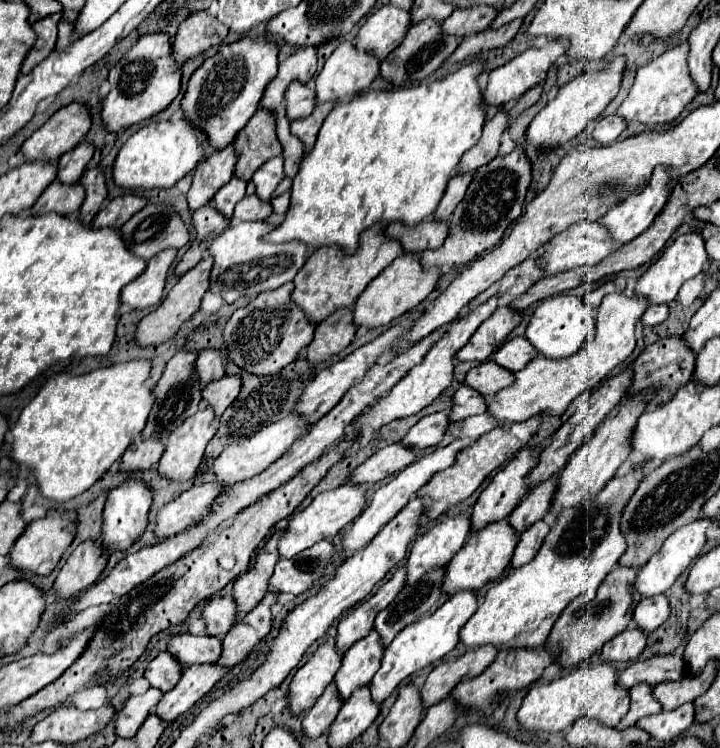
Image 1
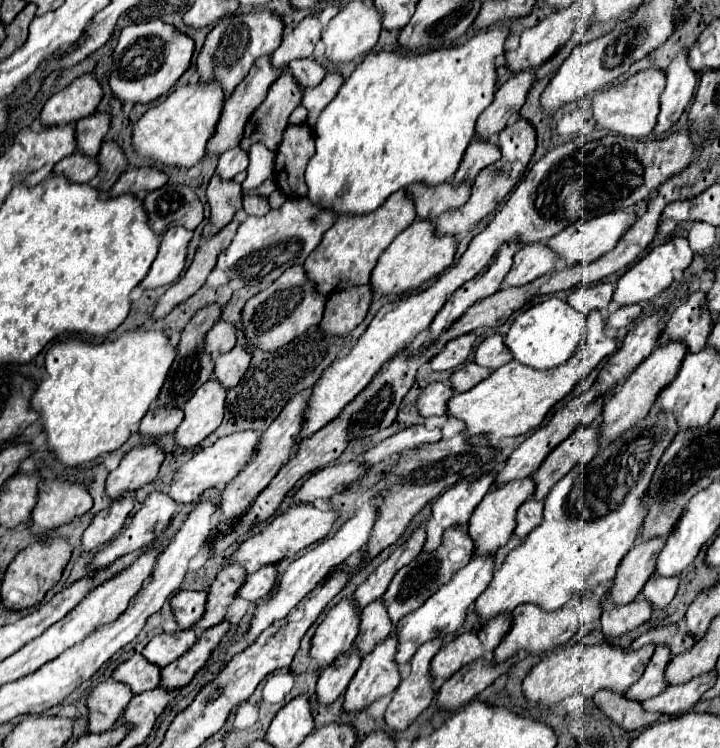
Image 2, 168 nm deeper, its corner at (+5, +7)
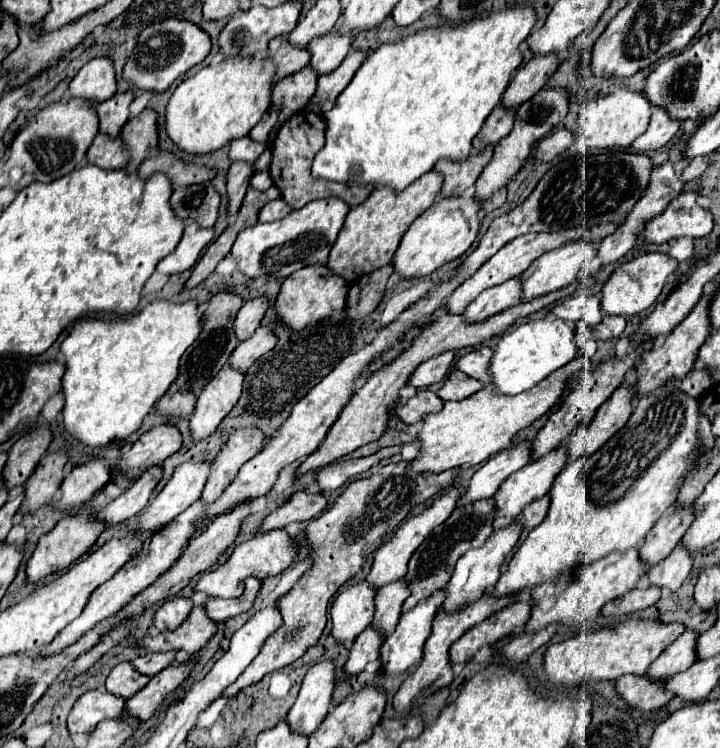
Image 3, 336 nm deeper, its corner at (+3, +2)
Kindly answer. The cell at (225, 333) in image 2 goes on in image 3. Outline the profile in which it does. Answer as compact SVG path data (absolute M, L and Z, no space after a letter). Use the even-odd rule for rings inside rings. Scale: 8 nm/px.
M254 297L244 303L244 307L240 309L240 313L234 321L234 329L236 329L236 335L240 337L240 341L248 339L254 333L254 329L262 323L262 319L266 315L266 309L268 309L266 297Z

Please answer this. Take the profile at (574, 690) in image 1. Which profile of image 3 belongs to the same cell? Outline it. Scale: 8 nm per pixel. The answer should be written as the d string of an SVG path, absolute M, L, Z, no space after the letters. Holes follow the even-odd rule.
M626 617L618 621L616 627L602 627L580 631L574 637L554 643L544 655L544 667L552 683L556 685L580 685L582 681L598 679L618 679L626 673L642 675L648 671L650 663L684 633L684 623L662 623L658 619L638 619Z

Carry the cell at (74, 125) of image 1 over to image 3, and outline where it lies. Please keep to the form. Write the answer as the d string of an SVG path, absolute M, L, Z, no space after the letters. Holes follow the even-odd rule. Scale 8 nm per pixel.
M96 57L86 63L70 83L70 97L94 99L100 103L116 93L116 71L110 57Z

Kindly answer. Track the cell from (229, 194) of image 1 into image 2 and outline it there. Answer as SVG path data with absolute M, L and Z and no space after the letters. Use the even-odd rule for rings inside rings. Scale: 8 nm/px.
M238 146L232 150L226 150L220 158L218 158L218 168L216 174L222 180L232 180L236 174L244 172L248 166L248 154L242 152Z

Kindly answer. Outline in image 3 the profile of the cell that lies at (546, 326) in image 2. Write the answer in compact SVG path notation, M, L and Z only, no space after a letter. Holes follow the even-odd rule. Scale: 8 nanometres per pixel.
M546 317L538 321L526 321L512 331L500 335L498 345L494 347L494 355L490 359L490 383L500 395L518 395L542 379L546 379L556 369L564 367L578 353L574 325L560 321L556 317Z

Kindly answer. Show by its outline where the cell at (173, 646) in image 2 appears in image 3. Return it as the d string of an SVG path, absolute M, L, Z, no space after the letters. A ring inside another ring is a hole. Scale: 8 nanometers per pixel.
M152 653L152 655L140 655L132 661L134 669L142 675L154 677L156 673L160 673L162 669L166 669L174 659L174 653Z

